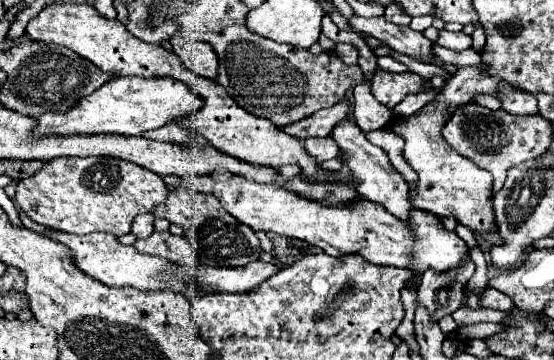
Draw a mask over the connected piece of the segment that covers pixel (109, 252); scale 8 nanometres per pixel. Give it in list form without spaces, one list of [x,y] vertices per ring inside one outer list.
[[[47,229],[43,235],[53,239],[55,243],[63,243],[65,247],[69,247],[73,255],[73,265],[81,269],[85,275],[109,287],[135,287],[141,291],[173,291],[173,293],[183,293],[189,299],[211,293],[237,293],[237,295],[251,293],[263,281],[267,281],[271,275],[283,269],[277,263],[265,263],[261,259],[251,261],[243,267],[211,267],[211,265],[185,267],[185,265],[169,263],[163,257],[139,253],[133,245],[121,245],[115,235],[101,231],[89,235],[73,235],[57,229]]]

